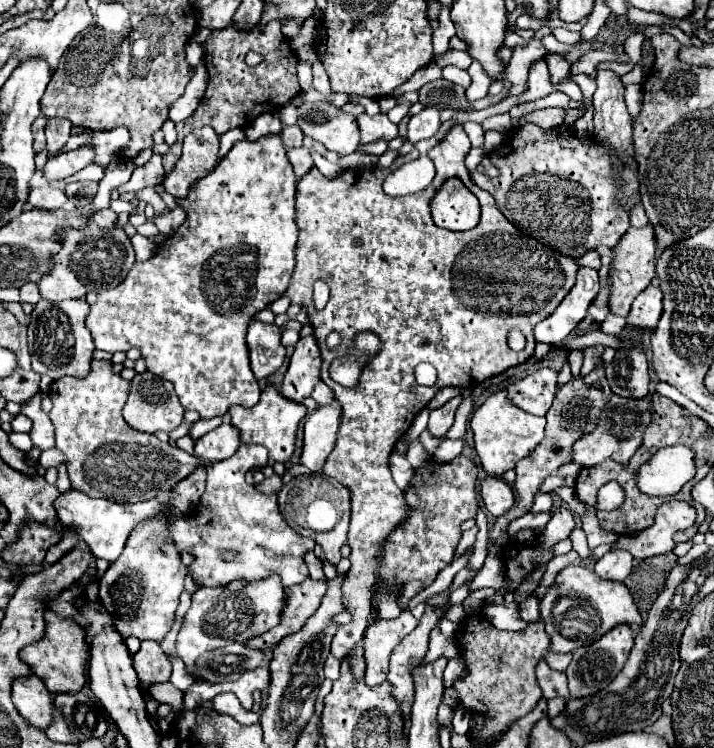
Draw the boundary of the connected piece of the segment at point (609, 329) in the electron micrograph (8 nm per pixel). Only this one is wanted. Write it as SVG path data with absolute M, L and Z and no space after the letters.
M609 314L609 316L605 318L605 322L601 324L601 330L607 332L607 334L621 334L623 328L625 328L625 318L615 316L615 314Z

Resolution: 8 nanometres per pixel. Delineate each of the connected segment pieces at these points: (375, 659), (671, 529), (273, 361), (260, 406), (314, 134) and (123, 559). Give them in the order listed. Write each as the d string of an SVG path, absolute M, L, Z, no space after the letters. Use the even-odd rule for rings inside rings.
M403 610L401 616L395 620L379 620L367 628L365 632L365 658L367 658L365 684L367 686L381 684L387 678L389 656L393 648L415 626L417 626L417 620L413 618L413 614L409 610Z
M669 500L657 508L653 526L631 536L619 536L619 540L611 546L611 550L615 548L627 550L637 560L665 554L665 552L671 552L675 546L673 534L693 524L695 524L695 508L687 502Z
M253 320L247 330L247 346L251 370L257 380L265 380L281 368L285 360L285 346L281 344L281 330L277 336L275 324Z
M267 386L261 392L261 400L253 408L231 406L229 414L233 418L233 426L239 430L239 438L243 444L261 444L269 450L269 458L275 462L289 462L295 452L295 438L299 422L305 418L305 406L291 402L279 394L275 386Z
M305 102L299 106L299 128L305 136L313 138L315 142L321 142L327 150L337 152L339 156L353 154L359 148L359 126L357 118L353 114L345 114L341 108L329 104L329 102Z
M163 514L141 522L123 554L109 566L109 570L99 578L99 602L113 616L113 628L123 640L129 636L139 640L159 642L173 626L175 610L179 606L179 596L183 592L183 580L187 576L187 566L179 558L179 550L169 538L169 526Z

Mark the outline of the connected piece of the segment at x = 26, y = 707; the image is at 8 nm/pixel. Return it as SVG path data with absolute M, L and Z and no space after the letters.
M35 674L15 678L13 684L13 704L19 710L19 714L31 724L41 730L45 730L53 716L53 696L47 690L47 686L37 678Z

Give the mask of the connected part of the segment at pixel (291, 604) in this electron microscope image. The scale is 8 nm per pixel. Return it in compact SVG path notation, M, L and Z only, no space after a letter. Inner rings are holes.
M307 578L303 584L291 586L289 600L285 600L285 610L281 612L281 622L273 630L257 638L251 638L245 644L249 648L267 650L273 648L277 642L281 642L281 638L301 630L301 626L305 626L305 622L309 620L309 614L315 614L315 610L319 608L325 590L327 580L311 580L311 578Z

